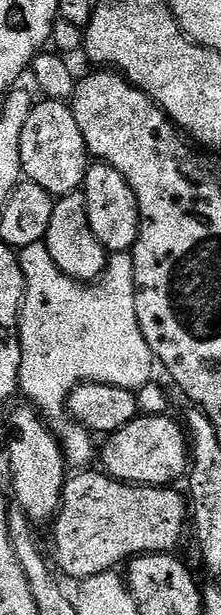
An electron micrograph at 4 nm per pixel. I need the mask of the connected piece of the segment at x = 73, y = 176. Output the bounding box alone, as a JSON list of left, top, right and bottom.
[20,100,90,195]

